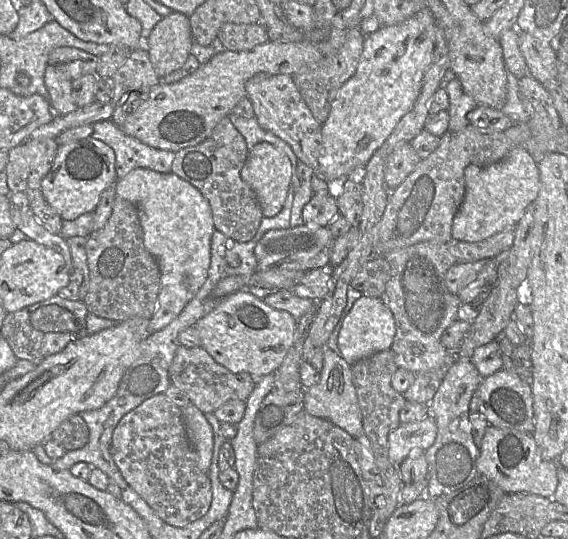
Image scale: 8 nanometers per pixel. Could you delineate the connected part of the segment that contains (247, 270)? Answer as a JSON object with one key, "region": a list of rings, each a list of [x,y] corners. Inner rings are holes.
{"region":[[[292,184],[289,186],[288,195],[282,210],[274,217],[263,217],[255,237],[248,242],[235,242],[228,238],[221,231],[215,230],[211,238],[211,262],[208,276],[205,283],[197,292],[195,297],[188,302],[182,312],[171,321],[166,327],[152,333],[144,340],[141,347],[141,356],[125,371],[119,383],[116,394],[101,408],[85,411],[78,415],[85,421],[89,429],[89,441],[81,449],[67,451],[62,457],[53,460],[52,464],[57,469],[69,469],[74,464],[84,462],[92,468],[99,469],[105,473],[109,481],[113,481],[118,487],[125,487],[123,476],[116,466],[111,452],[112,434],[119,421],[130,411],[141,405],[145,400],[163,394],[171,385],[169,379],[169,368],[174,359],[176,351],[180,346],[178,341],[179,333],[191,326],[194,326],[200,319],[211,313],[219,304],[221,299],[212,297],[212,291],[216,284],[223,278],[234,275],[249,276],[257,270],[257,259],[254,249],[262,236],[274,229],[290,228],[291,209],[294,200],[294,190]],[[232,249],[240,258],[240,264],[237,267],[230,267],[226,261],[227,250]]]}

